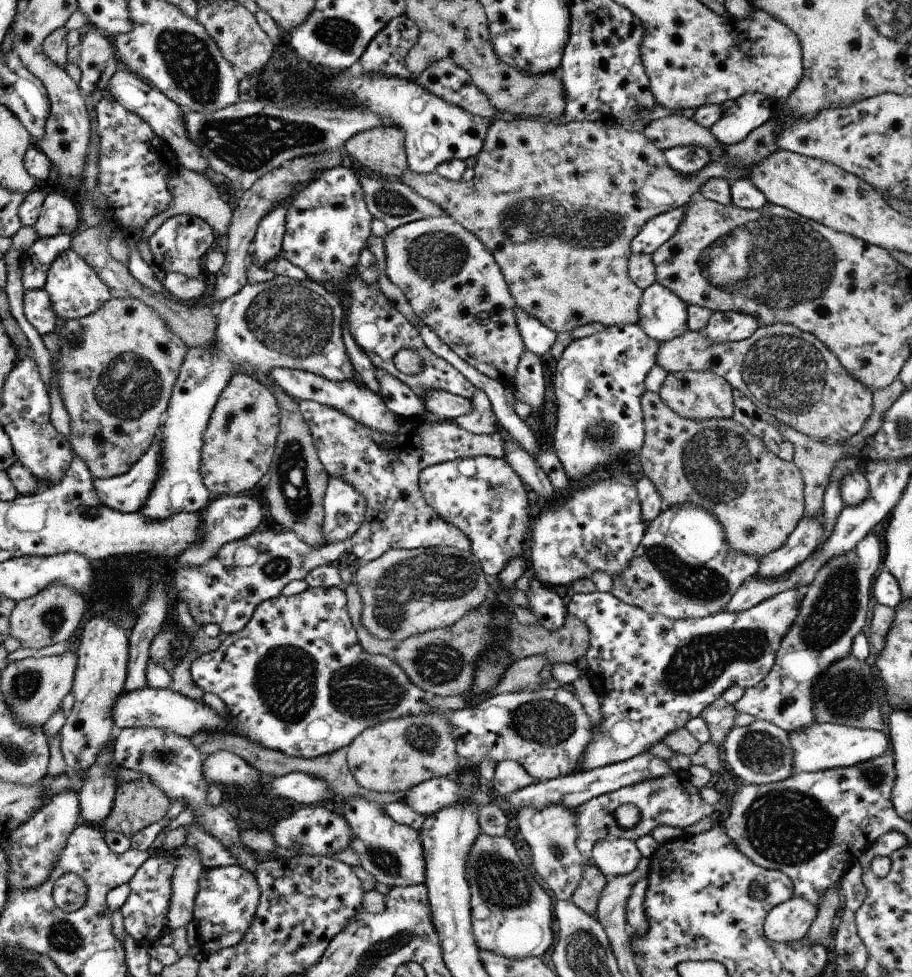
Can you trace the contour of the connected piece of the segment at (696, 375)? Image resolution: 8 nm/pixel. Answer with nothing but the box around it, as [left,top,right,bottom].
[657,371,733,421]

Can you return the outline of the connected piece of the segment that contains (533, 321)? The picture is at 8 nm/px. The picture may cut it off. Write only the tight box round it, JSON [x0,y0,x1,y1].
[514,306,558,360]

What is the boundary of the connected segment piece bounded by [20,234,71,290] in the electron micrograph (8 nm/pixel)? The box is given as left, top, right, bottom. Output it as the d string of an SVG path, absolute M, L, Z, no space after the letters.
M59 234L50 238L39 238L22 254L21 279L25 290L46 288L48 268L55 260L71 248L71 236Z

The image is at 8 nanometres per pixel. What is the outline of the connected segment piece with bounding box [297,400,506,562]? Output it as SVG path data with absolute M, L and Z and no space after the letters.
M302 400L300 414L314 438L320 462L328 476L354 486L366 498L364 522L350 539L350 551L362 560L376 560L390 549L454 547L471 550L470 539L456 526L444 522L420 490L420 472L443 462L489 456L504 460L506 441L499 433L474 434L454 424L453 419L432 424L425 417L397 418L400 432L390 436L372 430L352 416L312 400Z

